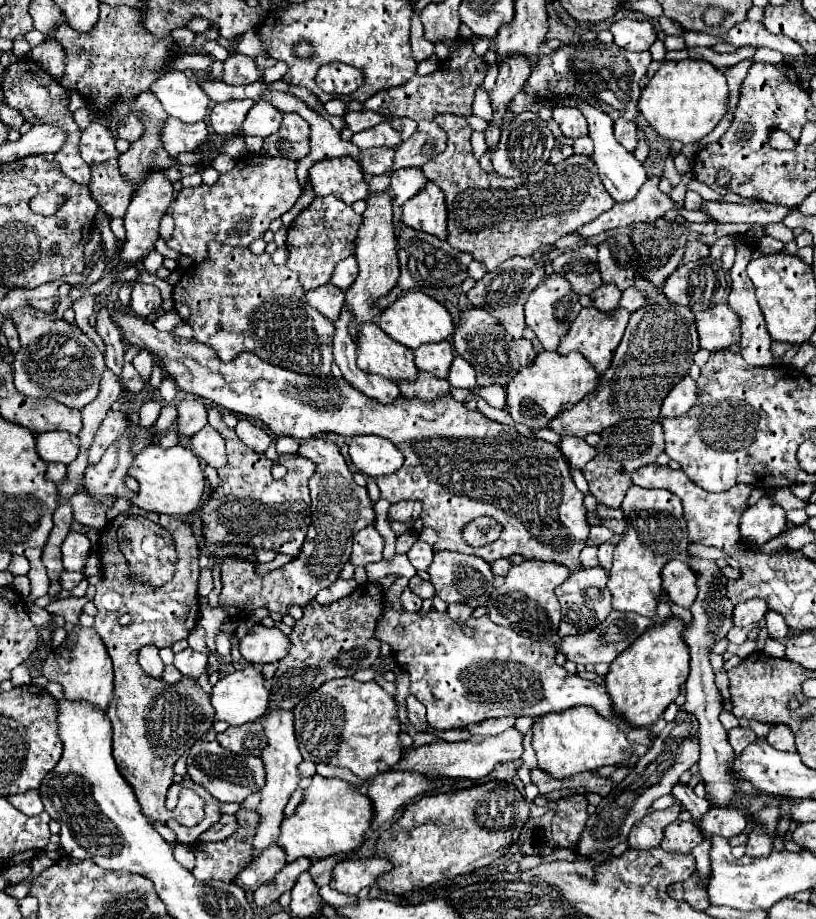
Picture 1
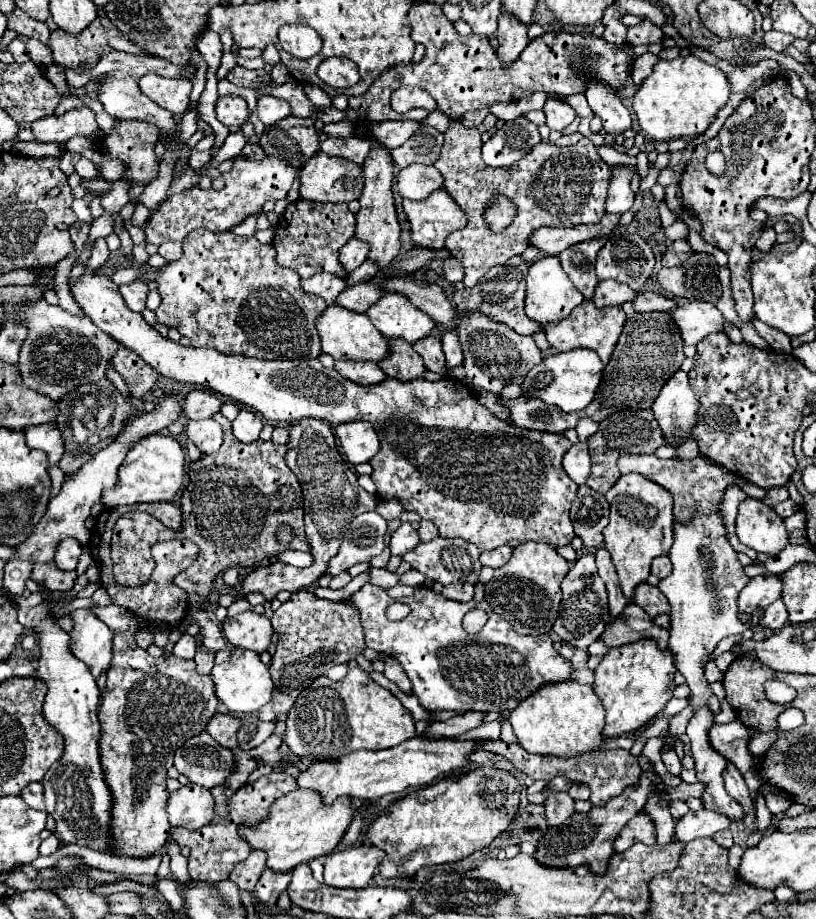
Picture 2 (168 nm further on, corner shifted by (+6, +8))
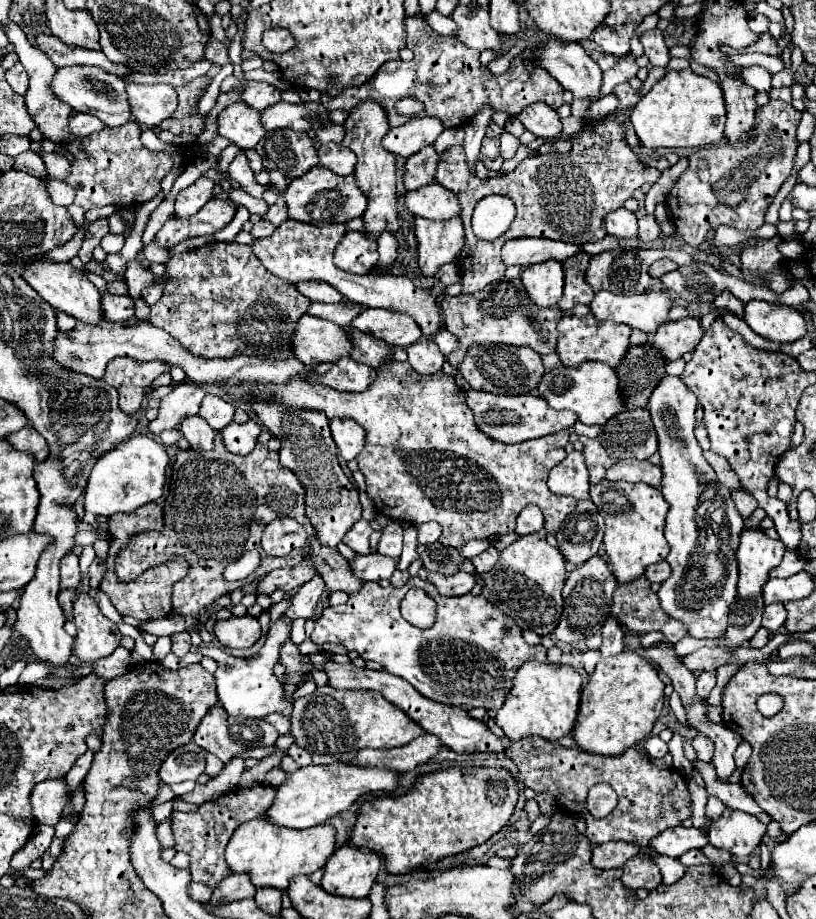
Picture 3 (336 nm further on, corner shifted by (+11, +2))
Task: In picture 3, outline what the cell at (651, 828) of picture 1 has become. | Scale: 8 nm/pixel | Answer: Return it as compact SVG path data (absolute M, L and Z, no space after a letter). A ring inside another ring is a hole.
M606 842L598 844L592 850L592 864L600 870L608 868L622 868L628 858L640 852L640 846L634 846L634 842Z

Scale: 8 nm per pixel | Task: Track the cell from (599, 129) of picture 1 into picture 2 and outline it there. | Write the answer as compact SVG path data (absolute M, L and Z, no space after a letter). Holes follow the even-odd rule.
M617 166L611 168L613 176L611 176L611 188L609 188L609 196L607 196L607 212L609 214L625 214L631 210L633 206L633 192L631 192L631 178L633 178L633 170L625 168L625 166Z

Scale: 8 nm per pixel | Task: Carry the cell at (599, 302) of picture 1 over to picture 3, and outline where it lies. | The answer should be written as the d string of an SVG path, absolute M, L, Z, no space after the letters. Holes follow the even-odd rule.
M600 290L590 310L598 320L624 322L646 334L656 332L656 328L668 320L668 310L672 308L672 298L668 292L644 292L636 296L620 296Z

